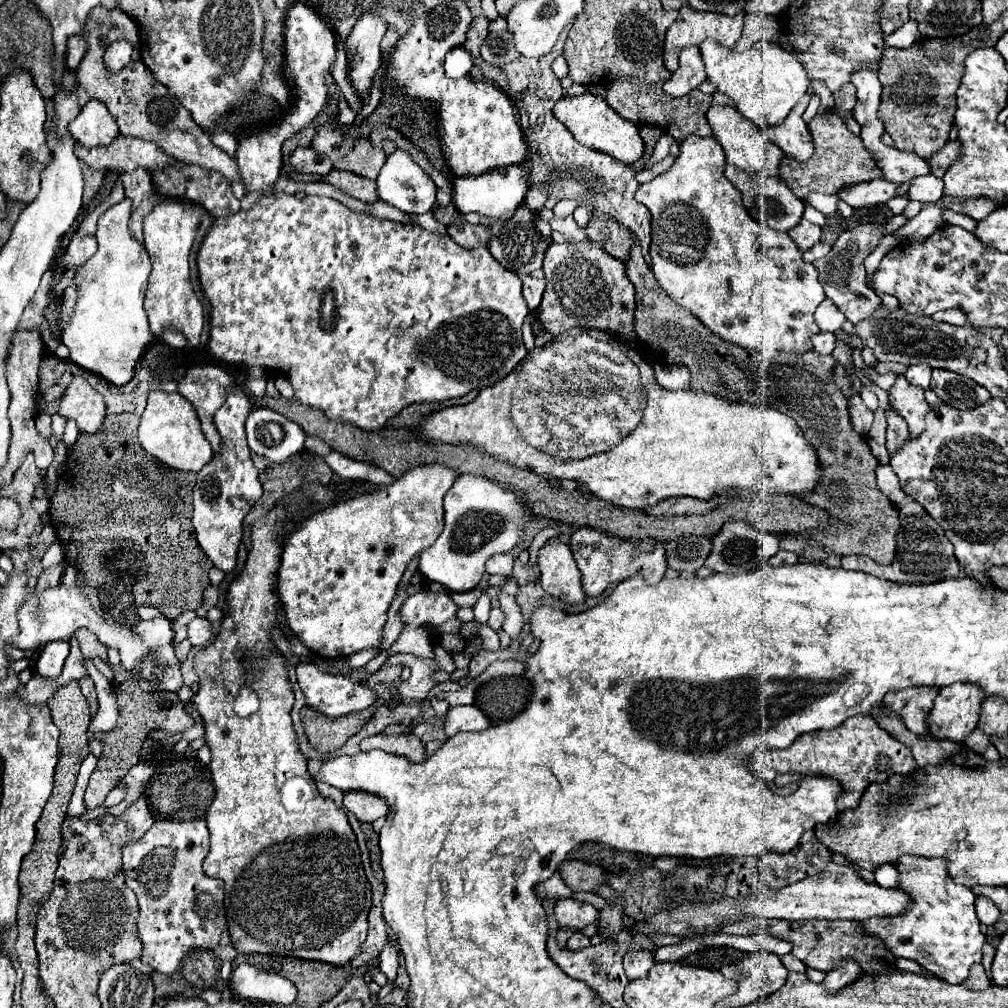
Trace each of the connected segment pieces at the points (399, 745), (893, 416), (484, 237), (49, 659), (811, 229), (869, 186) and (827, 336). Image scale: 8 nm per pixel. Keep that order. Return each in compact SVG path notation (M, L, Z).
M402 733L402 735L372 735L362 741L362 751L370 749L382 749L392 755L406 757L410 763L424 761L424 743L414 733Z
M890 405L886 407L886 421L888 421L888 435L886 435L886 447L890 451L890 455L900 447L900 443L908 437L908 425L906 421L900 417L900 413L896 413Z
M464 217L448 225L448 235L464 249L488 245L488 229L484 225L472 225Z
M54 641L48 643L44 649L40 649L40 655L36 659L36 671L42 677L58 677L66 657L68 657L70 645L66 641Z
M802 219L792 231L788 231L792 241L800 247L800 251L808 251L810 247L814 247L820 241L820 227L808 223L806 219Z
M886 179L880 181L870 181L864 185L852 185L848 189L842 189L838 197L846 201L850 207L874 207L876 203L886 203L898 193L900 185L898 183L888 183Z
M818 333L816 337L812 337L812 343L814 343L814 351L818 355L828 355L836 347L836 337L834 337L834 333Z

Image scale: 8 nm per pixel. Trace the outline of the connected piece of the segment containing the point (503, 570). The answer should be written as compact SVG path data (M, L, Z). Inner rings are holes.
M506 553L506 555L494 555L486 563L486 571L490 575L510 577L512 575L512 569L514 569L514 557L510 553Z

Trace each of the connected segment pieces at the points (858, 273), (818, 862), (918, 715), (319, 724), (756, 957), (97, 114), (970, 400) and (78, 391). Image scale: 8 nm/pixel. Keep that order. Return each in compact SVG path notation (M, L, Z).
M864 223L864 225L858 225L854 229L848 229L846 233L842 233L838 237L838 241L832 247L832 253L828 253L828 257L814 263L818 273L820 273L818 281L822 283L826 297L832 299L840 307L840 311L854 323L870 319L876 313L876 309L880 307L880 297L866 287L864 259L878 245L882 235L884 235L882 227L872 225L872 223Z
M812 829L804 831L800 843L786 853L764 853L758 857L760 881L770 889L792 885L820 873L832 859L832 851L814 839Z
M926 687L926 689L908 689L900 691L894 695L894 713L904 721L904 725L916 733L924 735L924 725L926 725L926 715L928 709L932 709L932 701L938 695L936 687Z
M308 705L300 711L300 719L304 723L308 741L318 753L330 753L340 749L352 735L356 735L362 729L362 725L370 717L372 709L366 709L364 713L348 713L342 719L328 719L326 715Z
M758 951L722 967L722 975L738 981L736 993L774 993L786 983L788 971L778 955Z
M90 99L82 107L80 115L68 125L68 131L84 147L110 145L112 139L120 135L116 117L108 111L108 107L102 101L96 99Z
M944 369L932 371L932 389L944 403L962 411L982 405L990 399L990 393L976 385L976 381Z
M74 377L64 397L60 399L58 415L68 421L76 421L82 433L96 433L106 417L106 405L98 391L82 377Z

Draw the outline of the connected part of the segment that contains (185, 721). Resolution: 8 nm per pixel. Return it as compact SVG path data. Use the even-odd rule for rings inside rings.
M122 665L114 667L114 673L116 673L116 677L114 677L112 687L114 687L116 701L120 707L120 719L118 719L118 725L114 731L96 735L98 739L104 741L104 751L98 759L98 767L94 769L94 773L88 781L88 789L86 789L86 797L84 797L86 809L94 809L94 807L102 805L106 795L114 789L114 785L128 773L130 767L134 767L138 763L138 751L142 749L146 731L154 731L154 729L186 731L194 725L194 719L190 719L190 715L184 711L176 693L142 691L140 685L136 685L136 679ZM190 721L192 721L192 725L190 725Z

